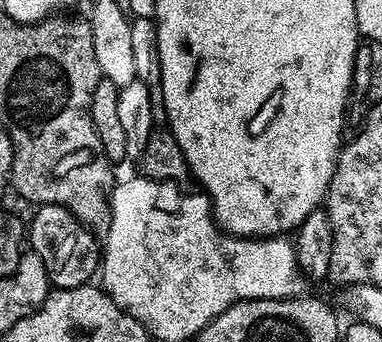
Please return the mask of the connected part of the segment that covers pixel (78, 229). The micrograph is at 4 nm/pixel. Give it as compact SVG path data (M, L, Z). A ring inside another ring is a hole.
M38 205L33 219L27 222L27 242L47 268L50 283L58 290L70 290L94 281L103 257L97 235L92 234L75 215L62 206Z

